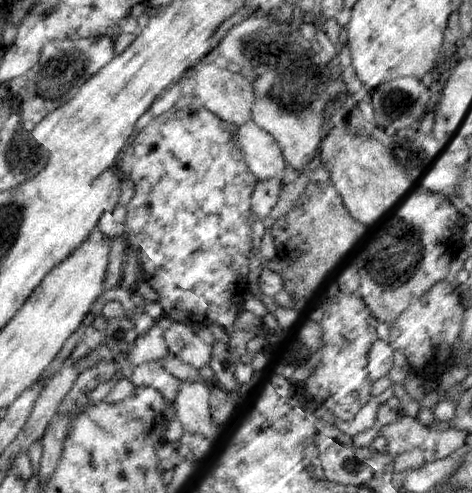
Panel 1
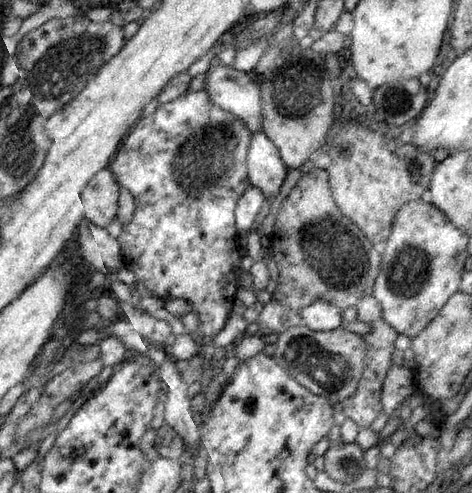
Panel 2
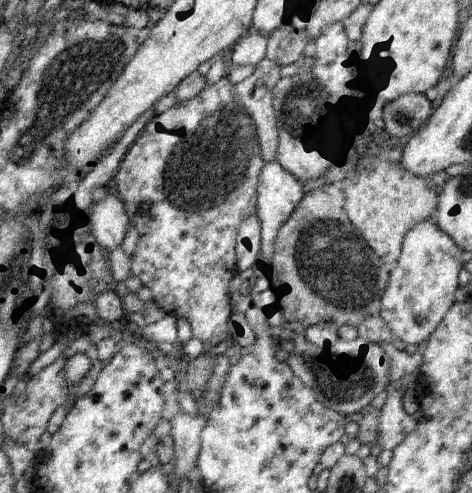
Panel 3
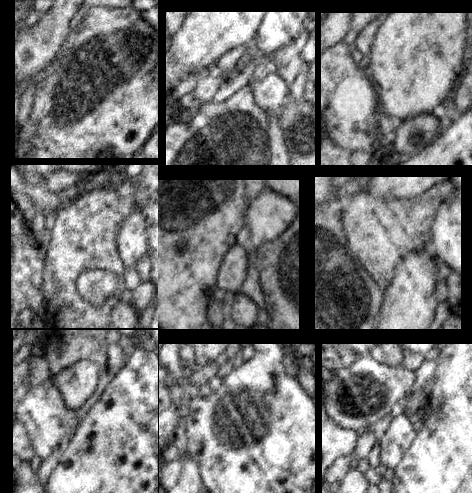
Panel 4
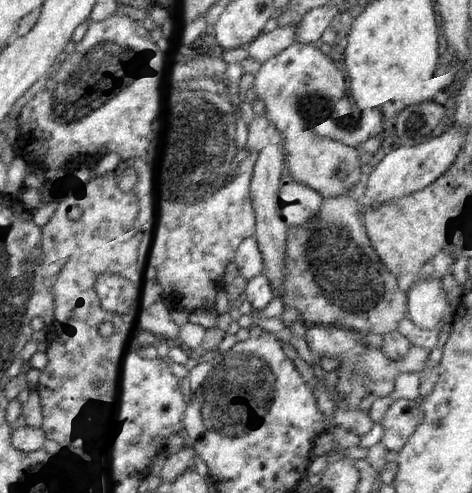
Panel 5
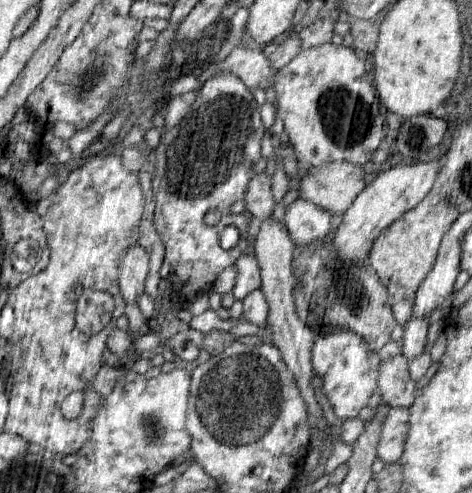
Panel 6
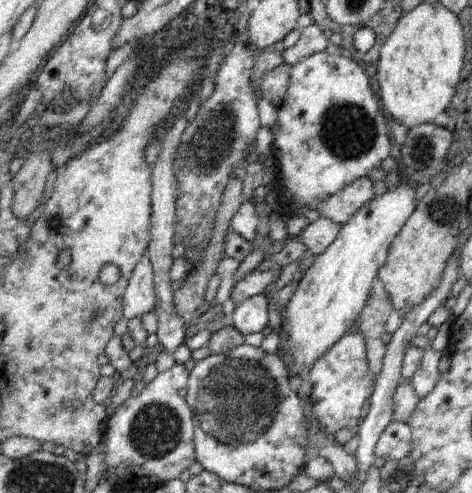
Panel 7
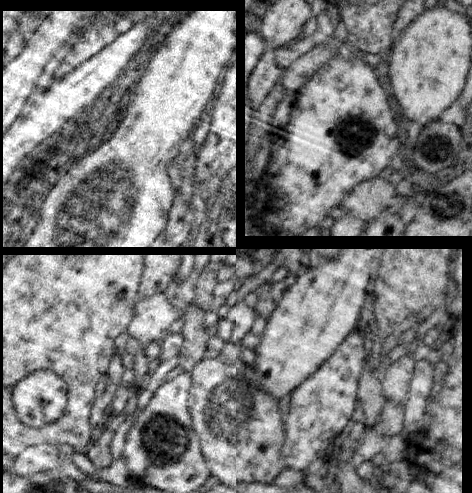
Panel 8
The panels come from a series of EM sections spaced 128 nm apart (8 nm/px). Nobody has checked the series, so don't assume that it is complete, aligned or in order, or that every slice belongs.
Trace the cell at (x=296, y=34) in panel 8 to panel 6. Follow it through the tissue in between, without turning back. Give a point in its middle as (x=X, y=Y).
(x=274, y=12)

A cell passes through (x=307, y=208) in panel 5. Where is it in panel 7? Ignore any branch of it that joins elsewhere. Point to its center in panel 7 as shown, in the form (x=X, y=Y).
(x=317, y=237)

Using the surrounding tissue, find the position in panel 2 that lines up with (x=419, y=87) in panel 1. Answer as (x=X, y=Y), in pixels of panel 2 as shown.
(x=416, y=81)

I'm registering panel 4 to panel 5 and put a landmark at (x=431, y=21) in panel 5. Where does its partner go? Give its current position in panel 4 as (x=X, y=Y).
(x=460, y=29)

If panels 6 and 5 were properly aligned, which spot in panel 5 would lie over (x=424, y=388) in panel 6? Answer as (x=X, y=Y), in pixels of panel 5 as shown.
(x=433, y=382)

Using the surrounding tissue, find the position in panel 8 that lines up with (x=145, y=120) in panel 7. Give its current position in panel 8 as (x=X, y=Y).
(x=148, y=131)

